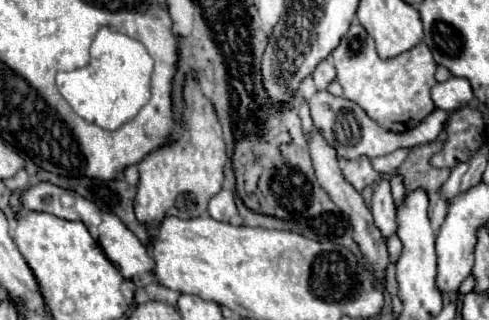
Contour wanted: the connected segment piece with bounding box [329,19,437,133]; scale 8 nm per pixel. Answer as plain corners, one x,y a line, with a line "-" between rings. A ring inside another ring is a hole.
355,19
347,35
329,57
337,69
337,81
343,87
343,97
363,107
363,111
387,131
409,131
435,109
435,103
431,101
431,89
437,83
437,63
429,55
429,47
425,47
425,43
419,43
417,47
413,47
413,51
407,51
405,55
383,61
377,55
375,43
369,33

